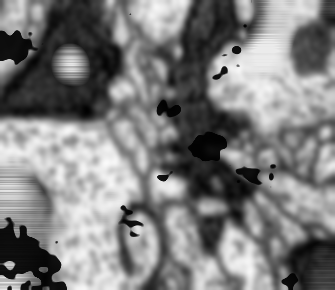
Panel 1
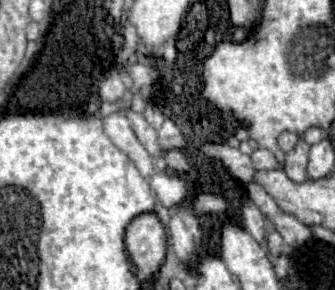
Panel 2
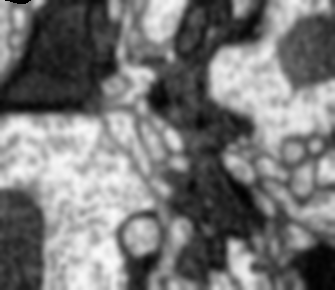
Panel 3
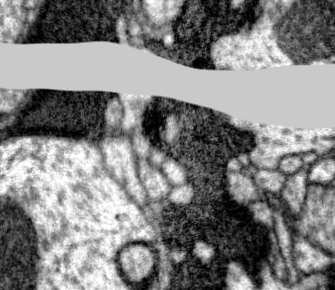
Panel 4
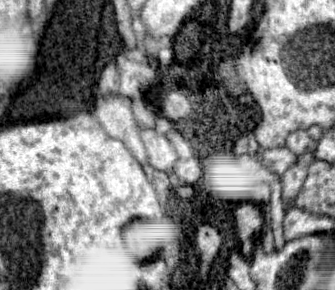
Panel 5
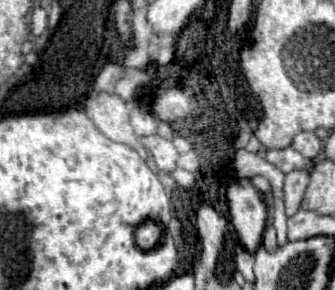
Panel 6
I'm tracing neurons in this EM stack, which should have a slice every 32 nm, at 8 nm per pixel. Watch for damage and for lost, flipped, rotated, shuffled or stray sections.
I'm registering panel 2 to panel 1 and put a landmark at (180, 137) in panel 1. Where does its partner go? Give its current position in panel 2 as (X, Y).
(178, 136)

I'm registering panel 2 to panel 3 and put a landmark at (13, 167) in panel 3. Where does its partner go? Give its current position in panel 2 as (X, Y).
(12, 167)

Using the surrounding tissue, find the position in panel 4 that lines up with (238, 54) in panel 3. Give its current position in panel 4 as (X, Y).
(238, 37)

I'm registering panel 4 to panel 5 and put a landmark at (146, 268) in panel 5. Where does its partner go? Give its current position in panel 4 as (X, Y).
(142, 287)

